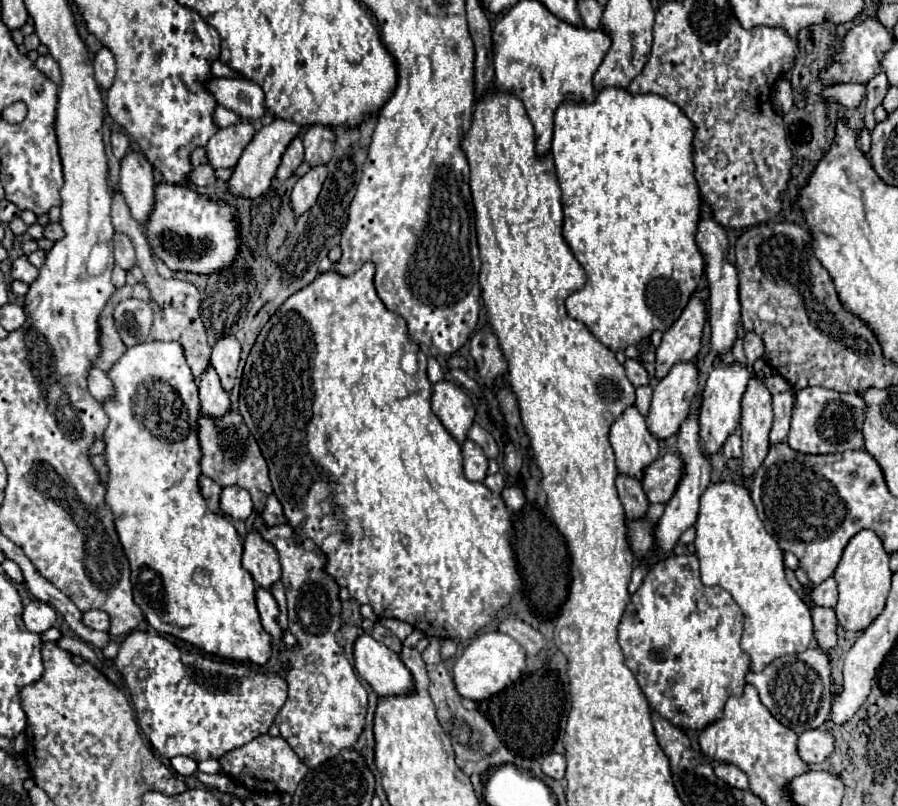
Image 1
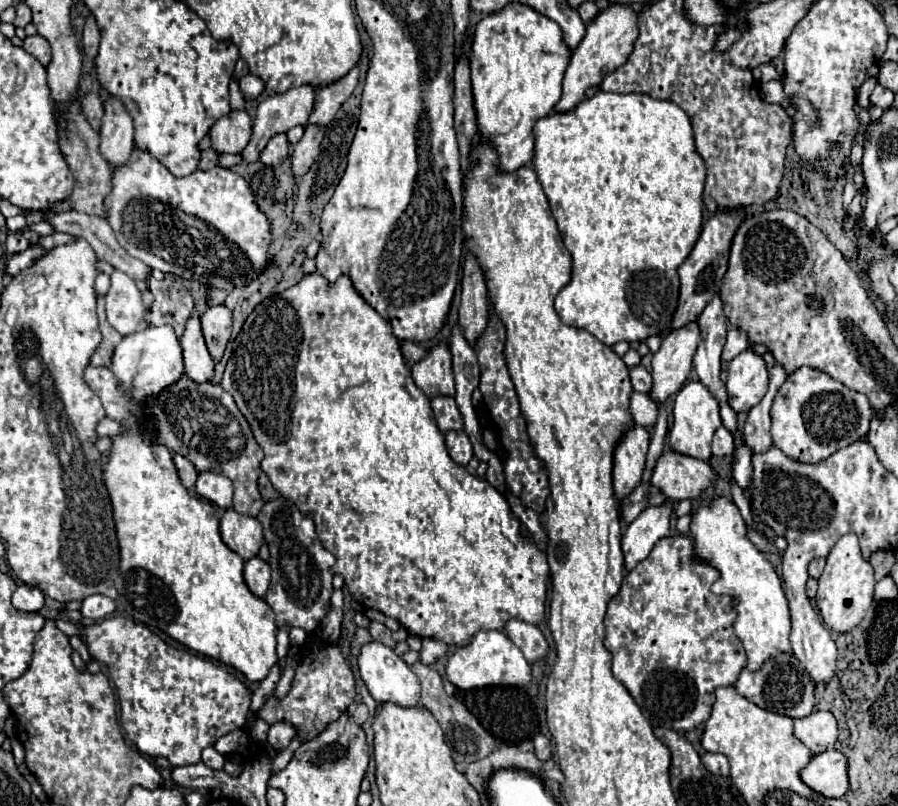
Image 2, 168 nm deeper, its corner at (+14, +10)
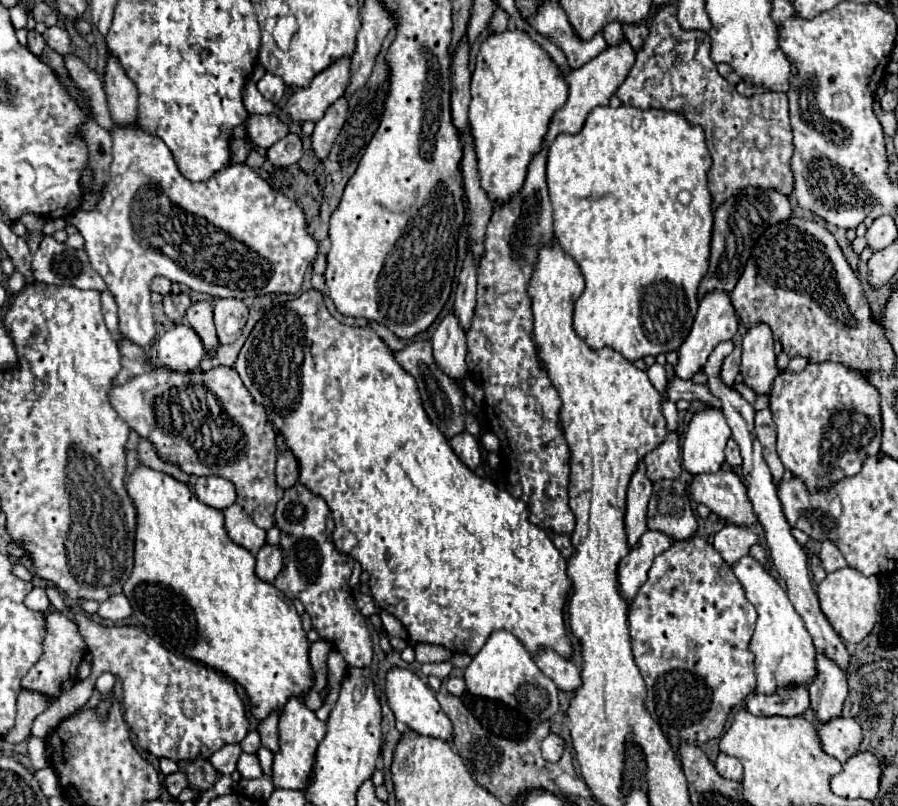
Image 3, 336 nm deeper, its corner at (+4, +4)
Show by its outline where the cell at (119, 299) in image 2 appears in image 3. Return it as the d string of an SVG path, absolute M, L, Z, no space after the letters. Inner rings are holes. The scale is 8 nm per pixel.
M136 124L114 126L114 130L112 130L112 144L114 144L112 146L112 156L114 158L112 158L112 164L110 164L110 180L106 184L106 190L104 190L104 196L102 196L100 204L92 212L84 212L84 210L79 209L78 212L70 215L66 221L68 224L75 226L79 233L84 236L84 240L86 240L84 250L90 256L90 264L104 278L108 290L112 292L112 296L114 296L114 300L118 304L120 332L124 334L124 338L132 340L134 344L140 344L142 348L148 348L152 344L152 340L156 338L156 326L154 326L152 308L150 308L150 282L156 276L167 277L171 282L186 285L188 288L192 288L192 290L196 290L196 292L210 294L212 298L254 298L254 296L260 296L260 294L296 294L300 290L304 274L306 274L306 268L316 260L318 242L308 232L306 216L304 216L302 208L292 198L288 198L286 194L274 190L266 180L262 180L246 164L230 164L228 168L216 172L206 182L190 182L188 178L184 178L180 174L170 148L158 136L152 136L150 132L144 132Z

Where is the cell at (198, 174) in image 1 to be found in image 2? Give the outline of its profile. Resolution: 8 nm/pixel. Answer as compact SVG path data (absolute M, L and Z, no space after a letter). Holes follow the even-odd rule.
M206 150L200 158L200 164L198 164L198 170L210 170L218 164L218 154L214 150Z

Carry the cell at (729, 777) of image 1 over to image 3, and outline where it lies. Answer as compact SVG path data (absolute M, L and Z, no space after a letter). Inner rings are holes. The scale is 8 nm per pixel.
M720 754L718 760L716 760L716 770L718 770L720 776L724 776L724 778L742 780L742 764L740 764L740 760L736 760L734 756Z

